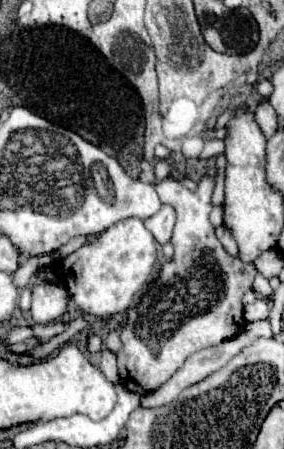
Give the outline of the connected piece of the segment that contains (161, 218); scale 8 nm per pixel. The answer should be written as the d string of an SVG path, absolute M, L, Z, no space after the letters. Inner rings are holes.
M161 206L157 214L145 220L145 228L155 236L159 244L167 244L171 240L173 226L175 226L175 210L171 206Z

